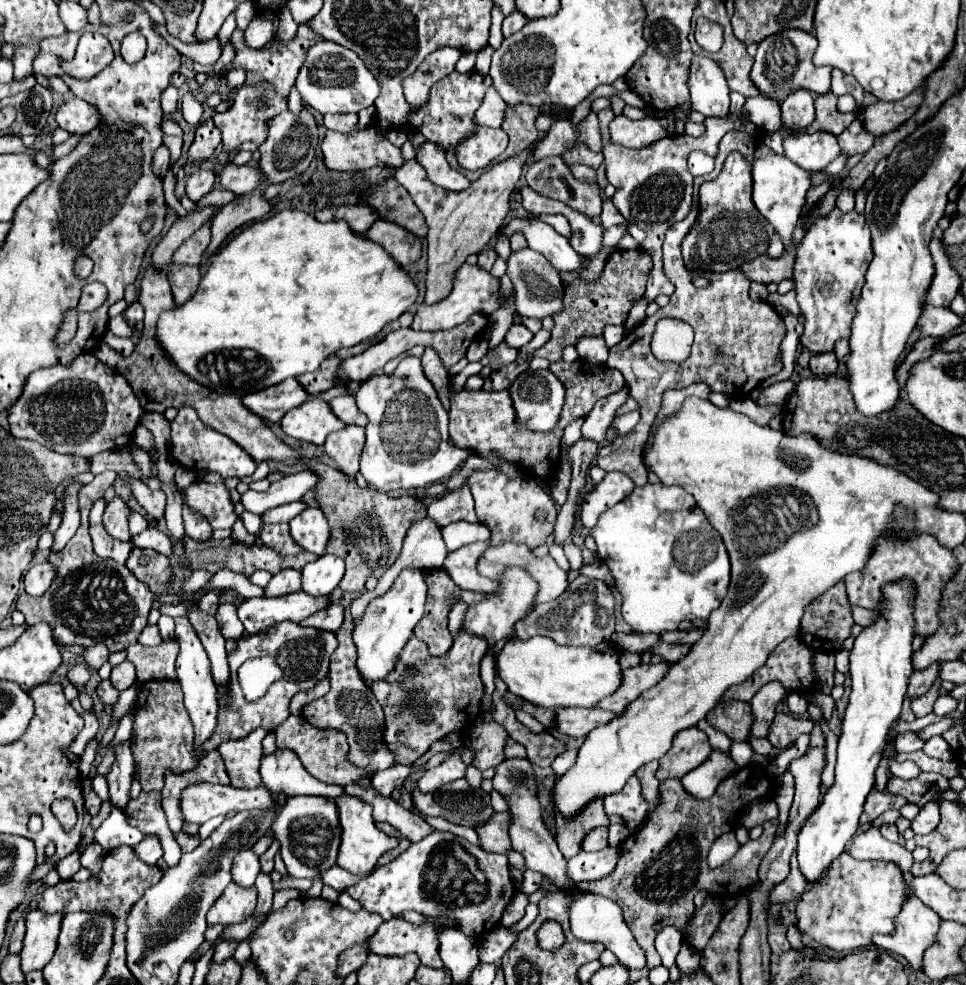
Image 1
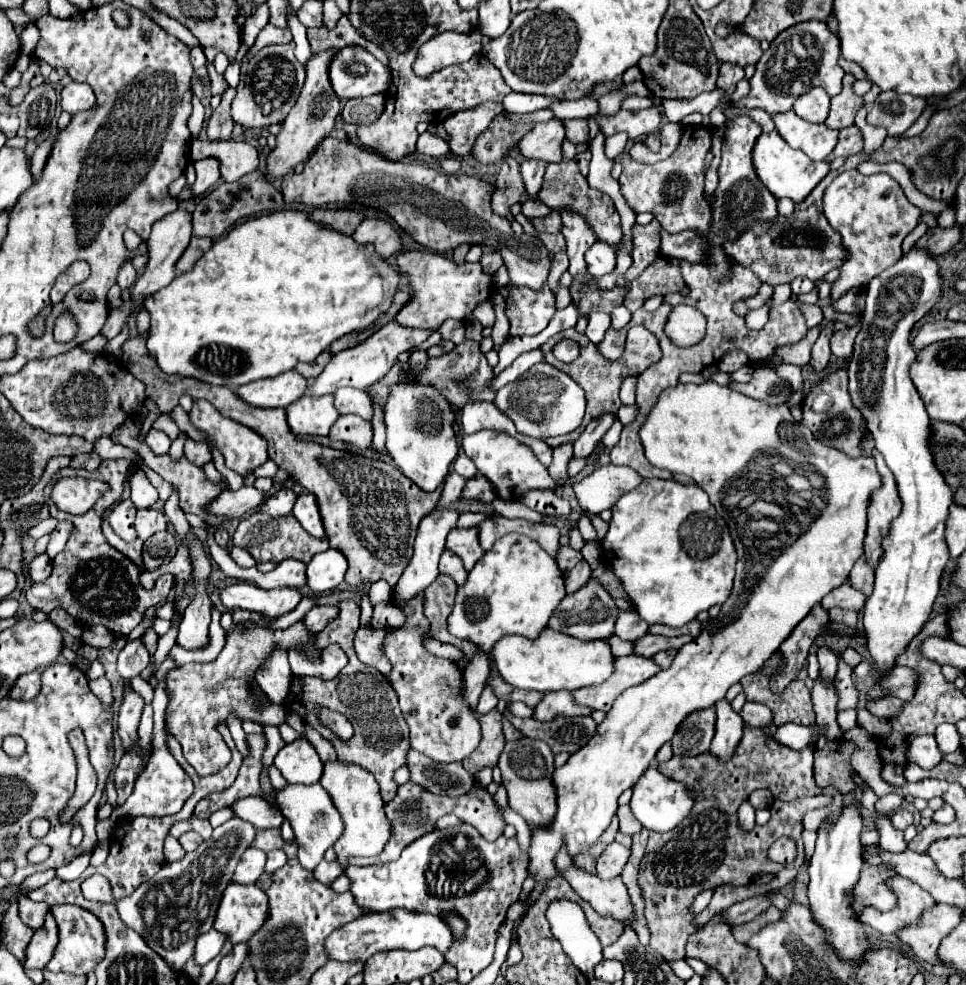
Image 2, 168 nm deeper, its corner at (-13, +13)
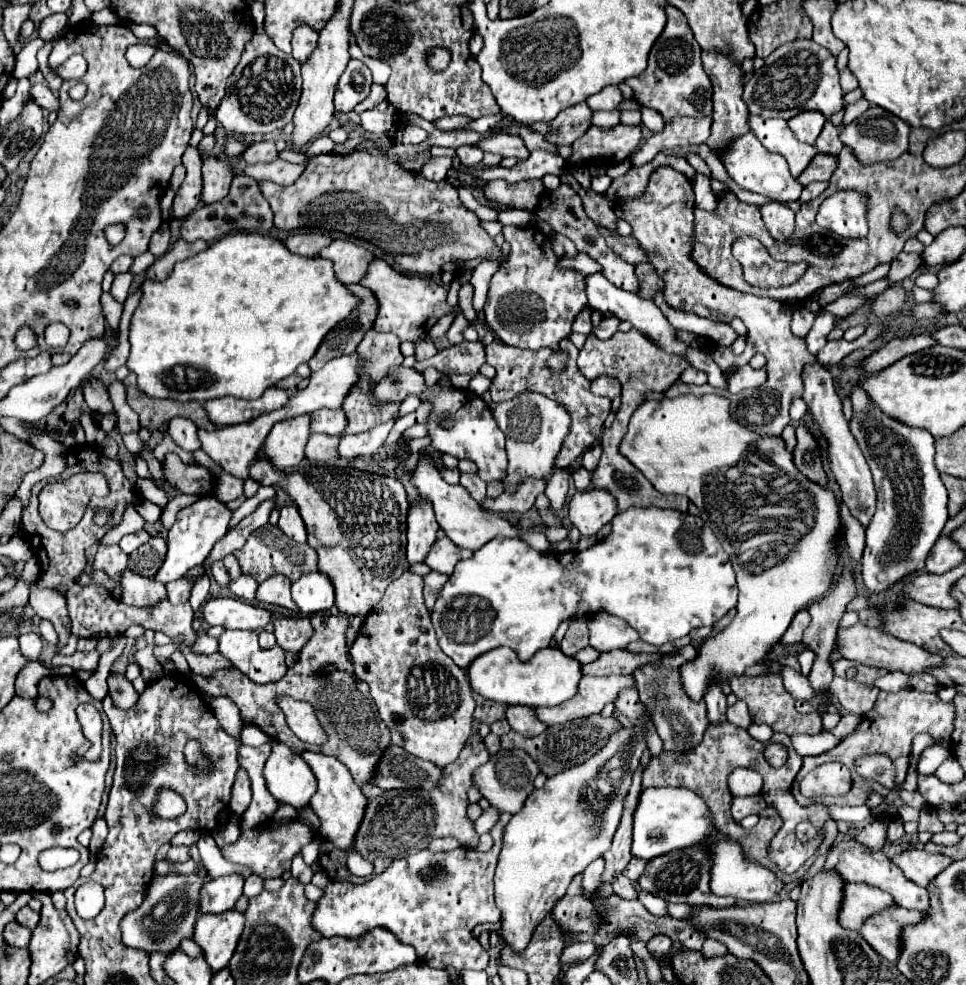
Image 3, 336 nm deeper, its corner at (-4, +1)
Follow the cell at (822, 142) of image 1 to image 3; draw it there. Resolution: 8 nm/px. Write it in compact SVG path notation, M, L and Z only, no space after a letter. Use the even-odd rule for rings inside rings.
M748 117L752 133L760 139L760 143L772 151L786 157L790 165L790 173L798 177L810 161L816 157L816 147L810 143L800 143L796 135L790 131L784 119L762 119L762 117Z

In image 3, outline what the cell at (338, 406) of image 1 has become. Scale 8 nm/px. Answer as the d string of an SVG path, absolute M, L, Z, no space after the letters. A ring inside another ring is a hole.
M318 409L310 417L314 433L342 435L346 429L346 415L342 409Z

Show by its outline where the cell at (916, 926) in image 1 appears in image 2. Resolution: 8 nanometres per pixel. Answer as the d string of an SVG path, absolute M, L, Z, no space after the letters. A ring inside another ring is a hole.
M899 875L887 879L887 887L891 887L897 897L897 905L891 911L881 913L875 907L863 907L863 911L859 913L859 919L879 933L895 933L911 923L917 923L919 915L935 905L933 897L927 891Z

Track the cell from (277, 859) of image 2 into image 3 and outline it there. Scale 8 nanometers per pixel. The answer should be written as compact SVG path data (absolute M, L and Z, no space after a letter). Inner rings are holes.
M250 875L244 883L244 895L248 895L248 897L262 893L262 889L264 889L264 877L260 877L260 875Z

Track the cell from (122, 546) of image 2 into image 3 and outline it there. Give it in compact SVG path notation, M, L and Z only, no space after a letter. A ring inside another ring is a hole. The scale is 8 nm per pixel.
M124 569L120 575L122 601L136 607L150 607L166 597L166 587L150 577L144 577L132 569Z

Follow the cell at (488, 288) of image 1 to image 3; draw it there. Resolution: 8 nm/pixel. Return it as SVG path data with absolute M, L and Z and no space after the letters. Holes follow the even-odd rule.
M374 259L374 263L370 263L368 275L362 279L362 285L372 289L380 303L378 321L374 321L374 331L394 333L400 337L400 341L416 343L418 339L426 337L426 333L434 327L434 323L440 317L444 317L448 313L458 315L458 309L448 305L446 287L438 279L434 279L430 275L400 273L382 259Z

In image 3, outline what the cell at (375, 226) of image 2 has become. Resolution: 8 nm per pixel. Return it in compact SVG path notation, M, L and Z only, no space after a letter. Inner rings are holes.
M334 239L326 251L320 251L320 257L330 259L338 279L342 279L346 285L352 285L362 281L362 275L366 275L368 265L374 259L374 253L366 247L354 245L348 239Z

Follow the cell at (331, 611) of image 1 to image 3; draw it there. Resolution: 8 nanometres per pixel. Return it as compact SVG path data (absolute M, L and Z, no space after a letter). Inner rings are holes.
M298 617L298 619L276 619L274 621L274 635L278 639L278 645L284 647L284 651L294 651L298 653L312 637L314 629L308 617Z

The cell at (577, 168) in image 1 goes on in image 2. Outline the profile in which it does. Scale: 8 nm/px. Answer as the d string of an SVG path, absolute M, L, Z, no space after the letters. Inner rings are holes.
M565 139L565 143L561 143L561 151L566 159L573 159L577 153L581 153L585 149L587 149L587 145L573 145L569 139Z

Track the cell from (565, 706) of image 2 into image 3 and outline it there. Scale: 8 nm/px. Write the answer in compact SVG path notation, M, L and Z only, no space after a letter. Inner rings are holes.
M516 705L516 707L510 707L508 713L506 713L506 721L510 723L512 731L518 731L526 737L536 737L540 735L542 731L546 731L546 723L542 723L538 717L536 717L536 709L534 707L526 707L526 705Z

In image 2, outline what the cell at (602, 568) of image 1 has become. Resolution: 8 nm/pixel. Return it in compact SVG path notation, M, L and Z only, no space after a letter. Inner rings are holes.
M560 545L558 550L558 566L564 574L568 574L583 557L580 551L569 546Z

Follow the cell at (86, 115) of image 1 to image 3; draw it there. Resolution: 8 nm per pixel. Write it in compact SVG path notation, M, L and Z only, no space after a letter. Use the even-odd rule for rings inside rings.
M38 83L38 85L34 85L32 89L30 89L30 95L32 95L32 99L42 107L42 109L48 109L48 111L60 111L60 99L48 89L48 85L42 85L42 83Z

